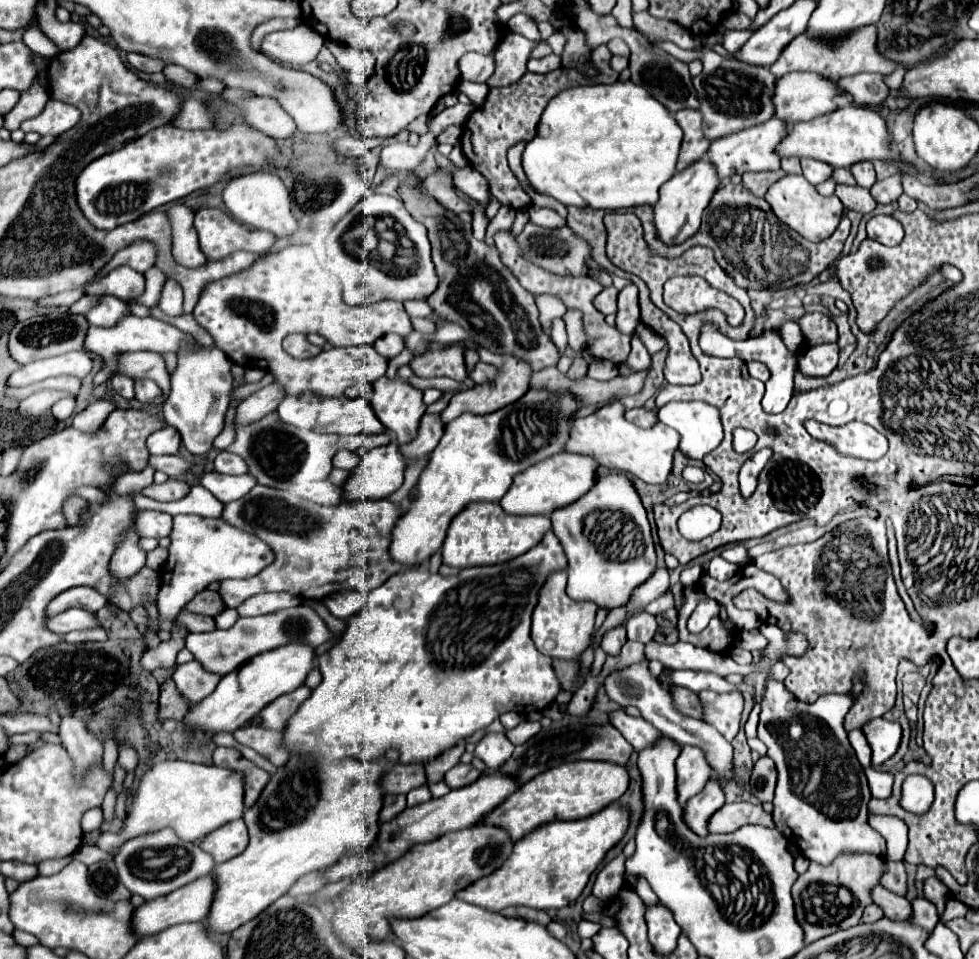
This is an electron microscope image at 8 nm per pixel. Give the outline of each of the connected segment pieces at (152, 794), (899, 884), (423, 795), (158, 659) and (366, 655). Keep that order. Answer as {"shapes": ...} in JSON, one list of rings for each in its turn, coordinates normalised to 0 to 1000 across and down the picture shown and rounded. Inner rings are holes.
{"shapes":[[[[168,792],[157,797],[143,813],[141,826],[131,840],[127,859],[123,868],[106,868],[100,876],[100,884],[110,891],[118,891],[127,878],[133,874],[161,868],[165,863],[176,863],[182,874],[198,878],[215,870],[217,865],[229,861],[235,855],[243,855],[249,849],[247,838],[247,807],[237,803],[227,803],[223,799],[196,797],[188,792]]],[[[907,899],[907,907],[901,913],[901,924],[911,928],[913,932],[925,934],[925,930],[927,930],[925,916],[927,916],[927,911],[925,911],[925,905],[921,899]]],[[[429,820],[429,822],[423,822],[421,826],[417,826],[417,840],[425,840],[425,838],[431,838],[431,836],[437,836],[441,832],[437,820]]],[[[180,651],[180,657],[176,659],[174,669],[163,669],[159,676],[153,676],[147,680],[145,694],[153,701],[161,699],[161,697],[170,697],[170,699],[178,697],[180,694],[180,682],[186,678],[190,661],[192,661],[192,657],[184,651]]],[[[564,553],[558,555],[558,561],[545,574],[539,574],[537,578],[529,580],[523,584],[523,588],[513,586],[513,590],[486,590],[480,594],[470,594],[464,601],[451,601],[451,599],[441,599],[437,594],[413,594],[407,599],[400,600],[390,611],[382,613],[378,619],[374,619],[374,632],[362,640],[355,647],[353,653],[353,665],[349,661],[347,669],[339,674],[339,678],[331,680],[325,684],[325,697],[329,703],[329,711],[325,717],[318,722],[315,730],[304,738],[304,742],[296,749],[292,761],[290,761],[290,776],[294,784],[327,784],[335,792],[349,792],[353,788],[366,790],[370,795],[378,795],[386,788],[392,786],[396,780],[404,780],[409,786],[409,797],[431,797],[439,790],[445,790],[454,782],[462,780],[468,772],[482,767],[486,761],[494,761],[501,757],[511,745],[515,742],[529,742],[537,745],[543,738],[545,740],[558,740],[570,726],[572,722],[572,711],[566,703],[564,697],[564,686],[558,686],[552,682],[541,665],[541,649],[543,649],[543,638],[550,630],[550,617],[556,611],[558,603],[570,594],[578,594],[578,578],[574,574],[574,567],[570,565],[568,557]]]]}

